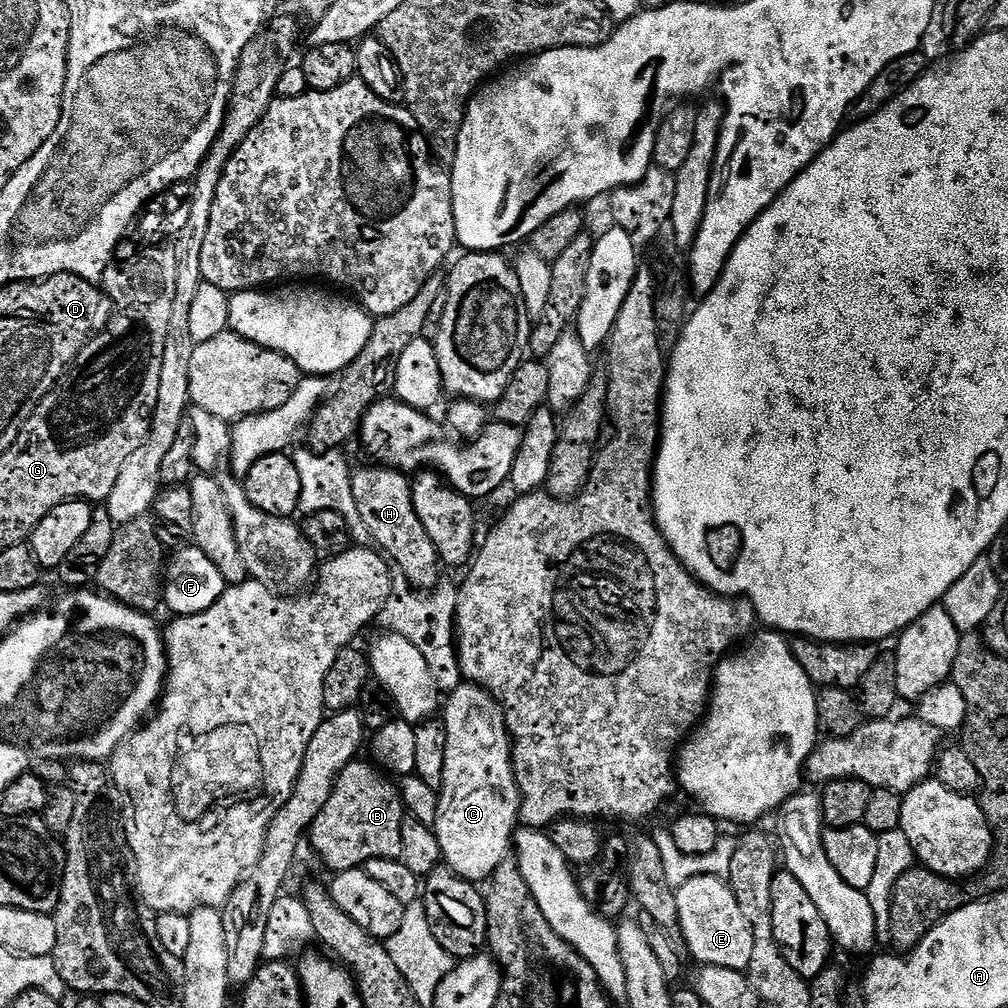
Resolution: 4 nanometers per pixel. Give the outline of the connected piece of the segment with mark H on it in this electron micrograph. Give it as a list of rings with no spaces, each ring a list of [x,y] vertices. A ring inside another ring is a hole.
[[[376,466],[380,468],[356,469],[351,475],[352,495],[359,514],[359,523],[365,527],[370,534],[372,541],[385,555],[395,564],[398,564],[405,578],[416,588],[430,591],[438,585],[442,575],[442,568],[439,563],[437,548],[430,541],[430,536],[426,528],[422,525],[422,520],[418,518],[417,511],[414,510],[411,481],[405,473],[400,473],[396,469],[387,466]]]

